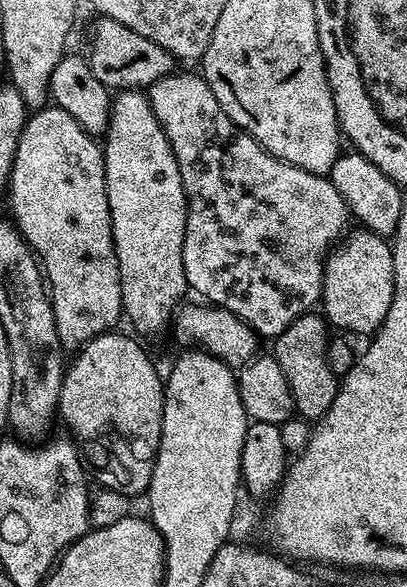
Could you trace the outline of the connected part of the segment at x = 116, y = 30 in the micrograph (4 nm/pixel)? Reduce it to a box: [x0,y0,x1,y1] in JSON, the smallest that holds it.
[89,17,176,89]

